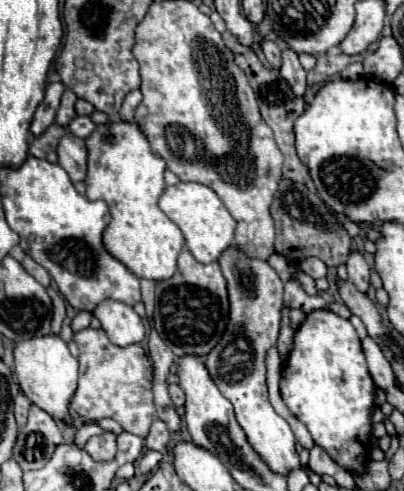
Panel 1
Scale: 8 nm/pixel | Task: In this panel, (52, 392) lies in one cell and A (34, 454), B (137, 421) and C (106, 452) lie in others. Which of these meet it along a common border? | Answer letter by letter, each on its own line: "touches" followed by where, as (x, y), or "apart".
A: touches (44, 410)
B: touches (77, 385)
C: apart

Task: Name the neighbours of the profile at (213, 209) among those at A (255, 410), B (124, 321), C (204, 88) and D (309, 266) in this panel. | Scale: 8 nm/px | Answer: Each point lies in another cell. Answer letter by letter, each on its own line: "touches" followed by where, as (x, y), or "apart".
A: touches (224, 250)
B: apart
C: touches (218, 198)
D: apart

